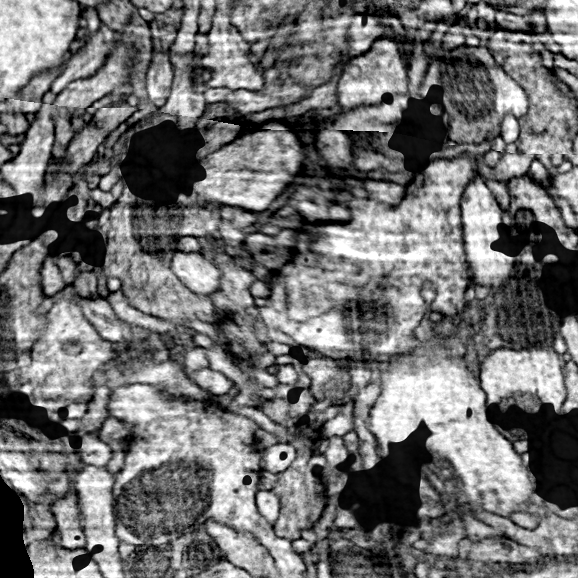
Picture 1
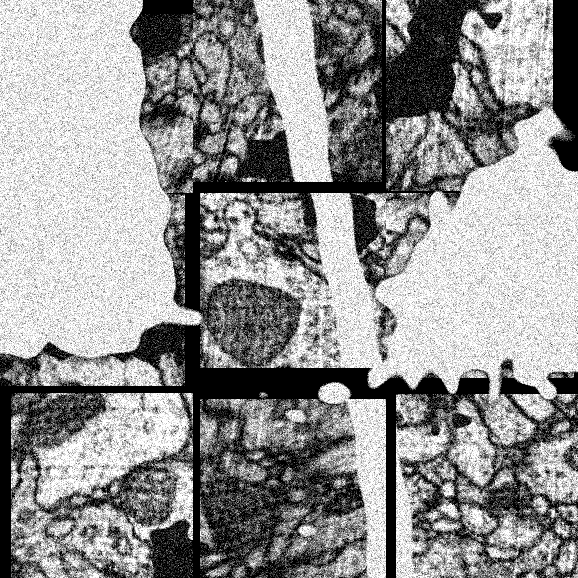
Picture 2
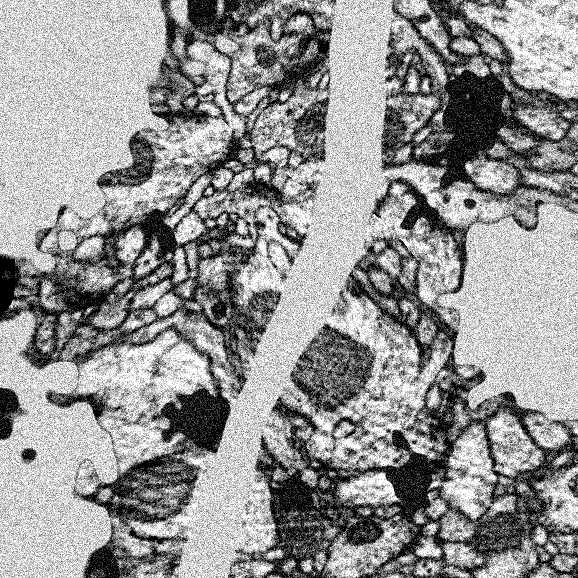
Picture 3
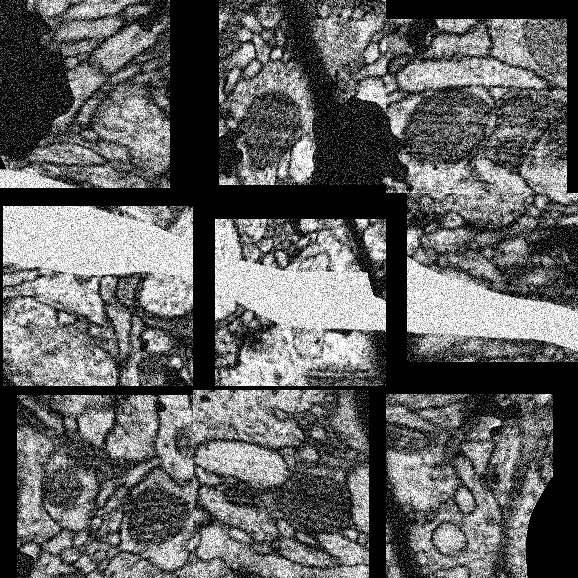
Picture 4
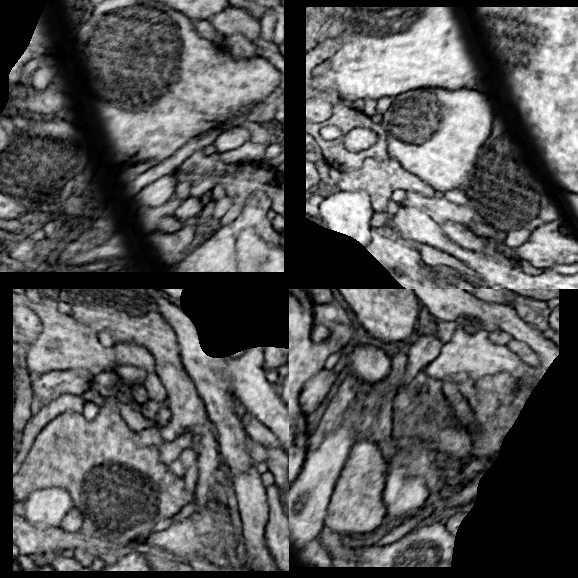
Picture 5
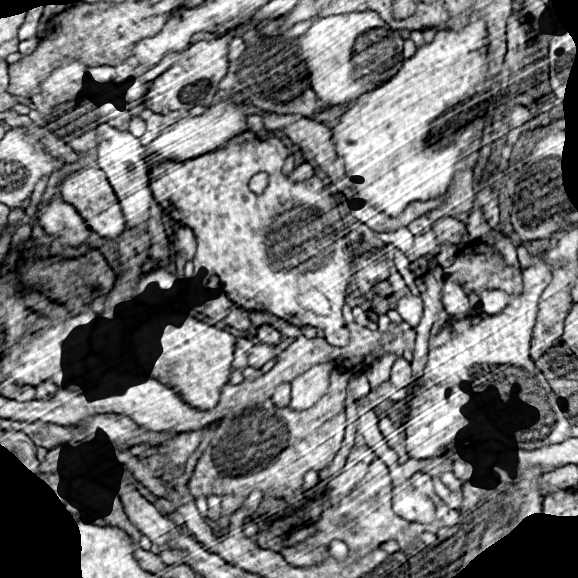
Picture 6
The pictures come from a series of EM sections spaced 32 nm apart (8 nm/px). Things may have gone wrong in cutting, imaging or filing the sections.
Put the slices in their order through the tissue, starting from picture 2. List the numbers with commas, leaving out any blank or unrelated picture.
2, 3, 6, 5, 1, 4

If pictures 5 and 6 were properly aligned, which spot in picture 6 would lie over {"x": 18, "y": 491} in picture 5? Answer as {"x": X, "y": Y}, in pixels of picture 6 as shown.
{"x": 336, "y": 378}

